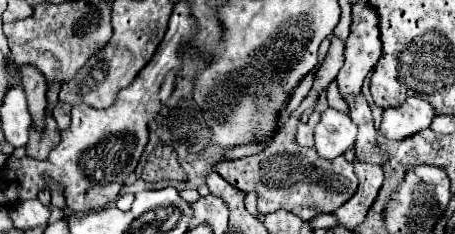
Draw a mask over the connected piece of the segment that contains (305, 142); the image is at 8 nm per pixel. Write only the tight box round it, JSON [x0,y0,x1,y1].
[296,124,314,148]

